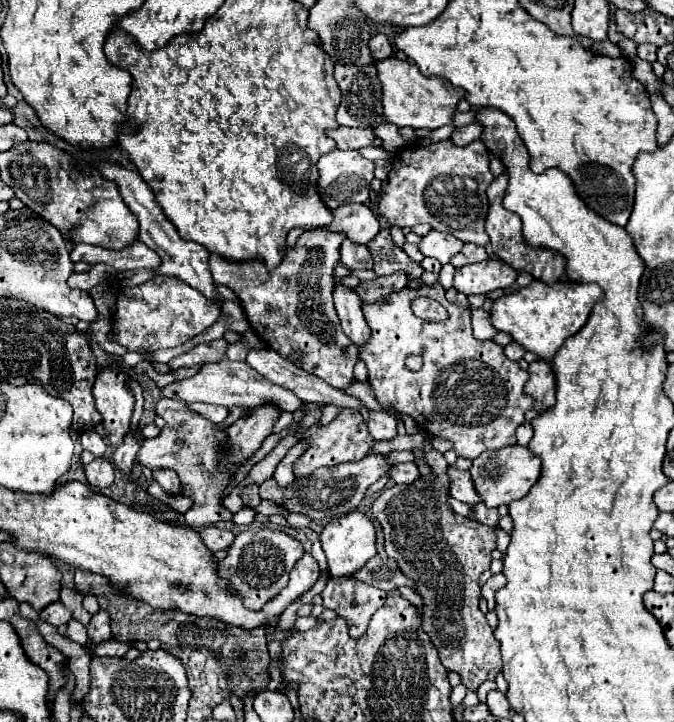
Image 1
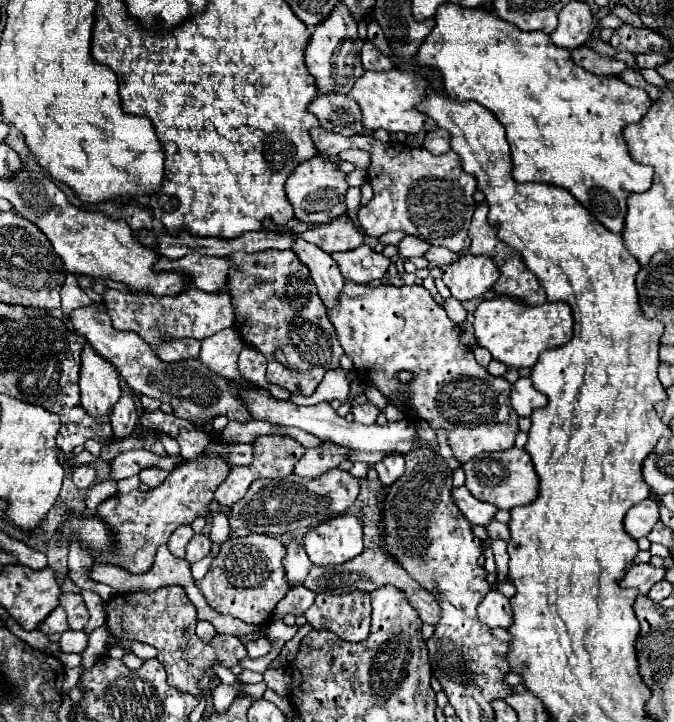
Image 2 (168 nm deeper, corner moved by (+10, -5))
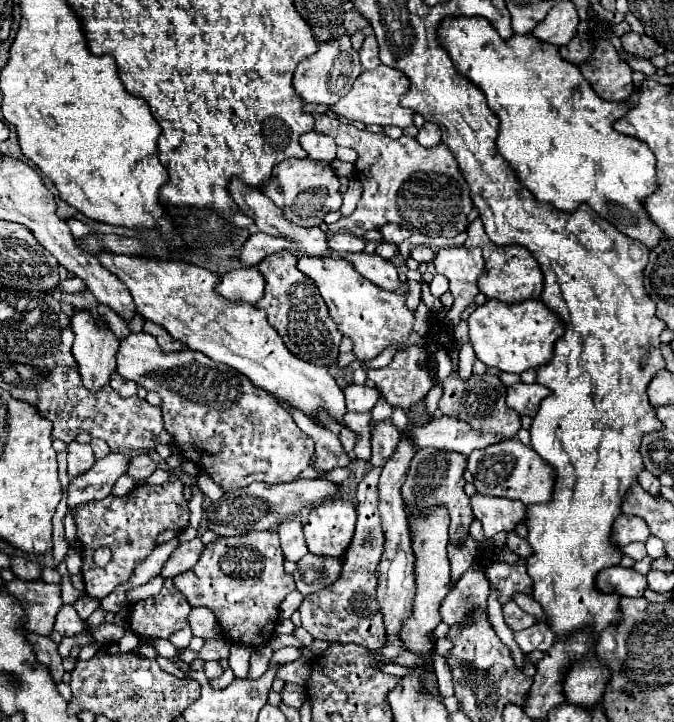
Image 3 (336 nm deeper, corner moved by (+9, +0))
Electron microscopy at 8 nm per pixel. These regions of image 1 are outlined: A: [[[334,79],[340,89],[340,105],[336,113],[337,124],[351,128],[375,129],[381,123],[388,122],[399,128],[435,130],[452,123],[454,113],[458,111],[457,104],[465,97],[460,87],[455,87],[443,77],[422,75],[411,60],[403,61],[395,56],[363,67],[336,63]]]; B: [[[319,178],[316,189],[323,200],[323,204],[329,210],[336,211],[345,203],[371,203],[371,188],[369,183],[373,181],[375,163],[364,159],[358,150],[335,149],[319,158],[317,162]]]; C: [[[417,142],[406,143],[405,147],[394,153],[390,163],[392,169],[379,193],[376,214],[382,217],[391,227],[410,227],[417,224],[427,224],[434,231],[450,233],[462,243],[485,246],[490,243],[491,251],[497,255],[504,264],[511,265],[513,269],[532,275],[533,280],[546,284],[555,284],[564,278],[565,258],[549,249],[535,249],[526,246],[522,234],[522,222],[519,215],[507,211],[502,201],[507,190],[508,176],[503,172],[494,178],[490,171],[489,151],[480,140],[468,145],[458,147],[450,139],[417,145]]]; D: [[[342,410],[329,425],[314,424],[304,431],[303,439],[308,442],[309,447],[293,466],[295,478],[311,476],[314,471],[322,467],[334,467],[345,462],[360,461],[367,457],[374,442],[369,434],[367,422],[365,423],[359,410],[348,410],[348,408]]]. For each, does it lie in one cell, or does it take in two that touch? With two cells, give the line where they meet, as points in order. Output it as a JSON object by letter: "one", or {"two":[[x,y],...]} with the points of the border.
{"A":{"two":[[374,64],[381,88],[382,117],[385,121]]},"B":"one","C":{"two":[[494,178],[485,190],[488,206],[484,219],[484,230],[489,242]]},"D":"one"}

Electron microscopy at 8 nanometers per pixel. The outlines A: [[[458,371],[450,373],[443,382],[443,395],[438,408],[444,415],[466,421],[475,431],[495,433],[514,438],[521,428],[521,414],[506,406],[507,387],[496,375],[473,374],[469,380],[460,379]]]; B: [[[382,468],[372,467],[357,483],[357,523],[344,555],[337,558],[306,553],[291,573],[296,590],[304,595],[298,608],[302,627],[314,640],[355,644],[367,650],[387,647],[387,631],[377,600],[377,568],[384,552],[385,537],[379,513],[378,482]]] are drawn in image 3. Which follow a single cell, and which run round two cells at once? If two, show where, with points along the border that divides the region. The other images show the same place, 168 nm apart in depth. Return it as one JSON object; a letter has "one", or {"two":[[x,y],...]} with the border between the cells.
{"A":"one","B":{"two":[[342,557],[338,576],[327,586],[305,596]]}}

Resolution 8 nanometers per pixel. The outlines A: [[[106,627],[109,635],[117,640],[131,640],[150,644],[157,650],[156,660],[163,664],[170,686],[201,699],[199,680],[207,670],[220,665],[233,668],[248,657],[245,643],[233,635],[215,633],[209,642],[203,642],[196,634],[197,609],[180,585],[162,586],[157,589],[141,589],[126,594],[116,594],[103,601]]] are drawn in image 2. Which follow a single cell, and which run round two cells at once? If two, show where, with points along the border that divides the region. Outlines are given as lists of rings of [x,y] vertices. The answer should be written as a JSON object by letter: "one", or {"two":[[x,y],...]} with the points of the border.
{"A":"one"}

